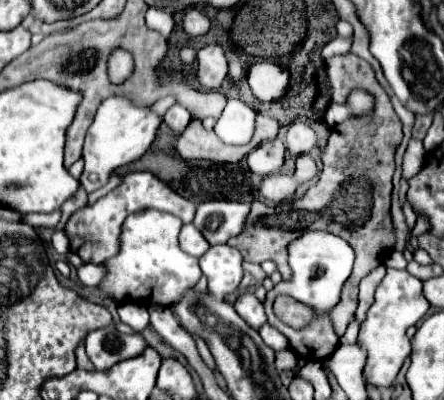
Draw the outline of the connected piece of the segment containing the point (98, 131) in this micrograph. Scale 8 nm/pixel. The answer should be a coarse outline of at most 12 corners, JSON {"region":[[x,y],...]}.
{"region":[[129,97],[99,105],[79,177],[91,193],[145,155],[161,117]]}

